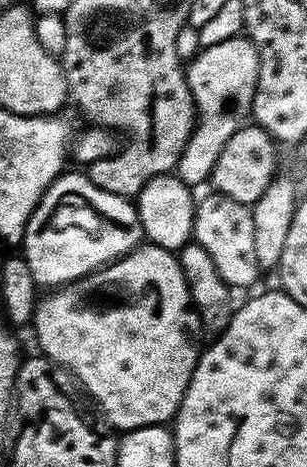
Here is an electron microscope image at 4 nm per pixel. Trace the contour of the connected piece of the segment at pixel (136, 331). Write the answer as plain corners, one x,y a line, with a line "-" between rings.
141,244
137,249
128,252
124,258
119,258
116,262
111,262
108,266
103,266
93,273
87,274
84,278
78,278
76,282
68,282
66,286
52,289
50,292
38,299
35,303
33,325
35,324
35,338
39,341
42,357
50,358
59,366
64,366
66,370
74,376
76,382
90,394
95,405
103,412
108,424
116,431
126,432
136,430
142,426
162,426
170,423
179,410
181,400
187,391
187,385
191,382
193,368
199,362
201,346
195,343
194,330
200,329
199,315
195,313
191,304
191,293
187,287
185,276
181,272
181,264
178,257
172,251

